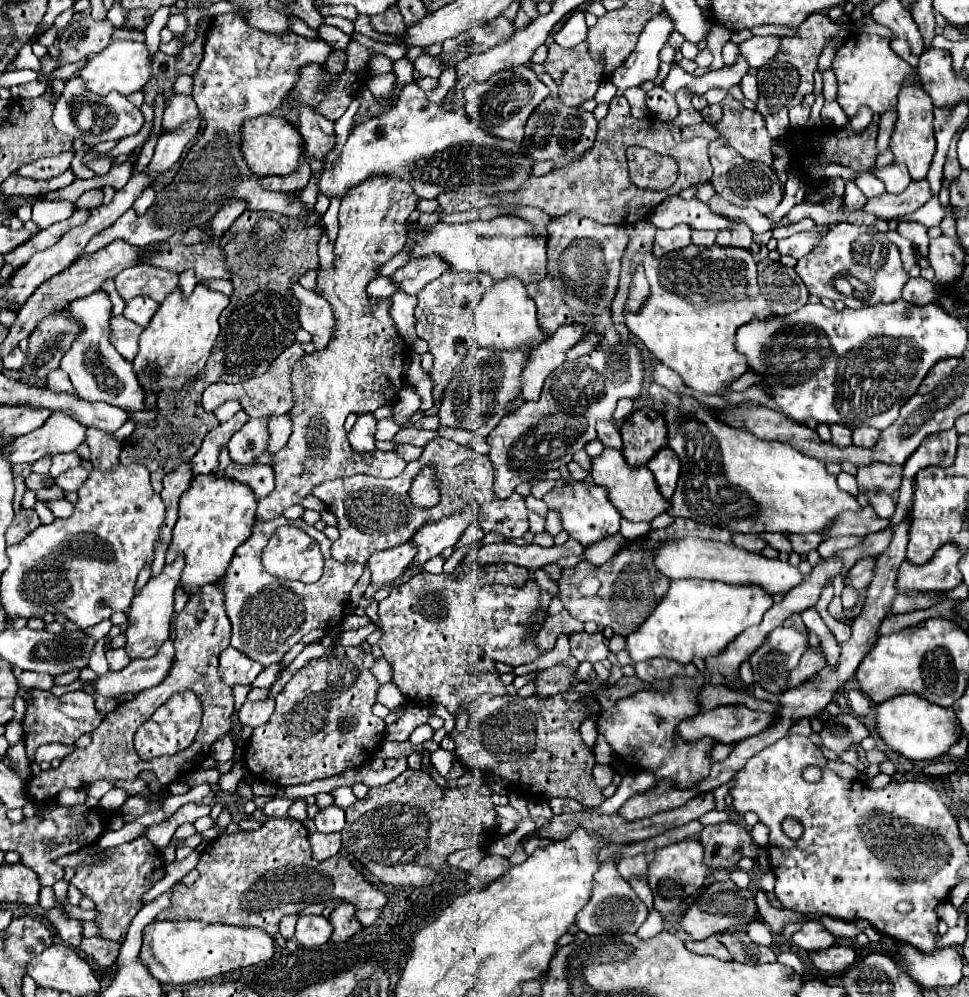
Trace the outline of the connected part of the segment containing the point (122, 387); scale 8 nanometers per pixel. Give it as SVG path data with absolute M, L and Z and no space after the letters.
M94 291L86 297L74 299L68 309L68 315L74 317L74 325L78 327L78 335L74 337L72 347L64 353L60 361L60 369L68 373L78 395L90 401L104 401L108 405L118 405L122 409L140 411L144 409L144 395L138 387L138 379L134 379L132 363L122 359L114 345L110 343L110 319L112 319L112 301L106 291Z

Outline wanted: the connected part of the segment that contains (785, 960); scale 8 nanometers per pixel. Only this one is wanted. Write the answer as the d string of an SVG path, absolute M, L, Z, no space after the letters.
M782 951L782 953L778 953L778 961L780 961L782 965L792 967L792 969L794 969L798 975L802 975L802 977L804 977L806 969L804 969L802 959L800 959L796 953L792 953L792 951Z

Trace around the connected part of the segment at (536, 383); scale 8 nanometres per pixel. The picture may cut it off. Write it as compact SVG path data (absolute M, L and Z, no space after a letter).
M572 323L570 327L560 327L552 337L546 339L546 343L542 343L542 347L532 351L526 367L522 369L522 401L536 401L540 397L544 379L562 365L562 361L566 359L566 351L576 345L588 329L590 325L578 327L578 323Z

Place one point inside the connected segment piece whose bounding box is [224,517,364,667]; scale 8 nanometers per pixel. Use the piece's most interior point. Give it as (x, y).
(268, 615)

